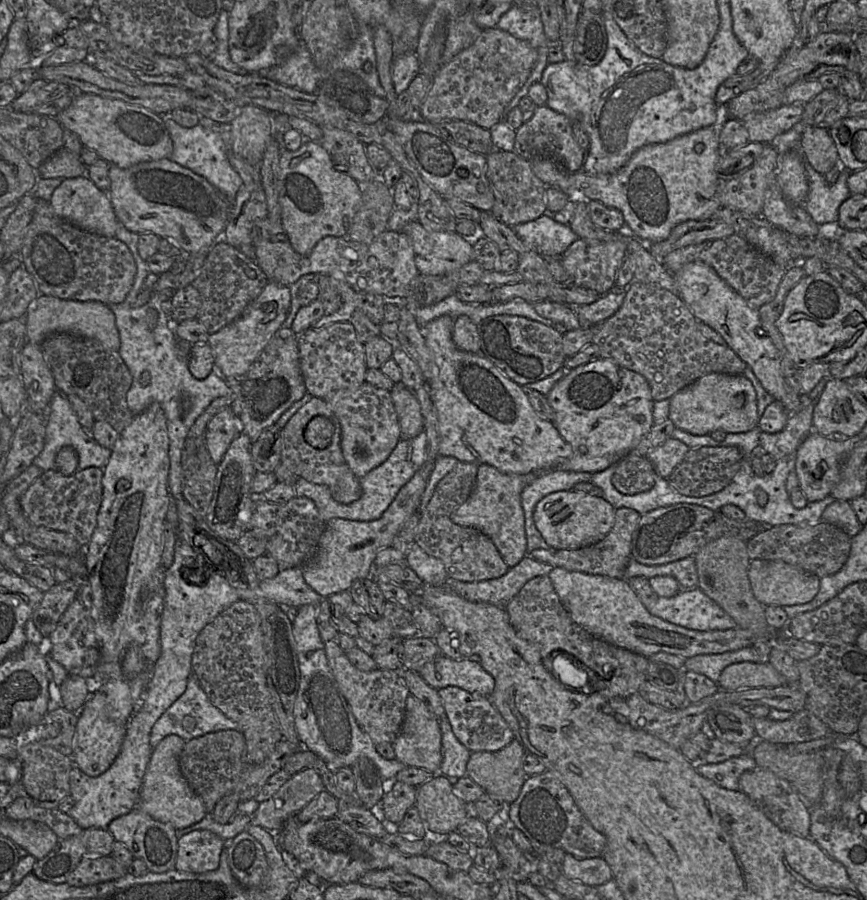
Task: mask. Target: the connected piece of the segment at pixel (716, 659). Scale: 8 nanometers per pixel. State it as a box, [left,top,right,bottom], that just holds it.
[682,647,765,683]

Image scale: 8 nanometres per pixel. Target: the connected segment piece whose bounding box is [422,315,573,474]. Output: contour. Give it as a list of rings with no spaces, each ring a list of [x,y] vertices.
[[[442,315],[422,328],[427,347],[437,366],[437,376],[427,383],[427,388],[437,410],[439,425],[438,455],[452,456],[461,462],[489,464],[503,473],[528,474],[547,472],[556,464],[568,459],[573,449],[567,443],[553,422],[542,418],[534,410],[529,398],[521,387],[481,353],[471,353],[457,348],[452,340],[454,319]]]

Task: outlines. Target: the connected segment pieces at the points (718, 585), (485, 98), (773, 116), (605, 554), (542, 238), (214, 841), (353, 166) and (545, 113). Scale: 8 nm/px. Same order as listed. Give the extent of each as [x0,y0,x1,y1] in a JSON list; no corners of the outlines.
[[694,537,775,634],[418,28,537,130],[743,103,805,144],[554,508,641,579],[513,213,579,258],[175,830,226,874],[318,127,379,183],[513,106,585,174]]

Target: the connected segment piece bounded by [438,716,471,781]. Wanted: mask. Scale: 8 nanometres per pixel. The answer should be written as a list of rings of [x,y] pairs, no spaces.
[[[447,716],[439,718],[439,724],[443,758],[438,773],[453,781],[466,775],[471,752],[455,737]]]

